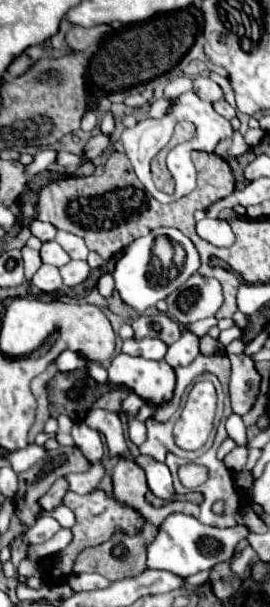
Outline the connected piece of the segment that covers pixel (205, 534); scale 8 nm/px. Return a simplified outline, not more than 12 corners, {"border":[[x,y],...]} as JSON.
{"border":[[170,514],[146,568],[192,576],[228,560],[244,526],[212,528]]}

